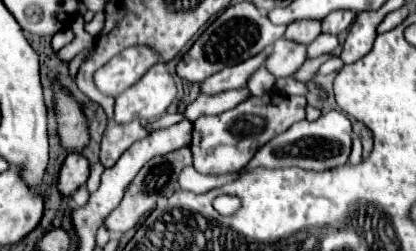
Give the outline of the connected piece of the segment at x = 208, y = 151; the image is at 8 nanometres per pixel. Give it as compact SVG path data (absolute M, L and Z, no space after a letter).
M272 93L264 97L250 97L238 103L234 109L222 111L218 115L198 117L192 129L192 153L196 171L206 175L240 171L264 143L268 143L274 135L286 131L292 123L302 121L304 107L306 97L300 95L288 97L282 93Z

